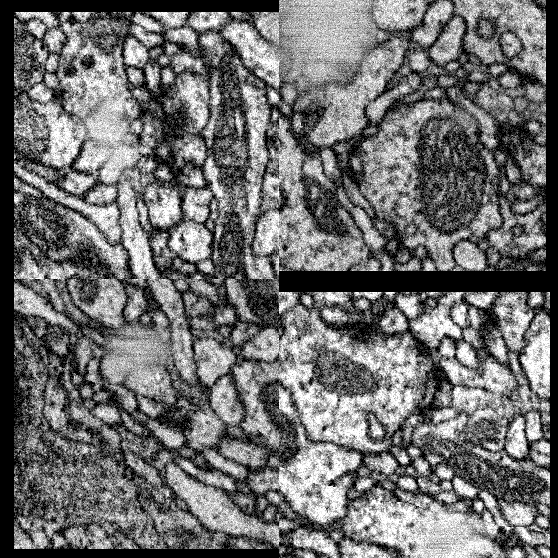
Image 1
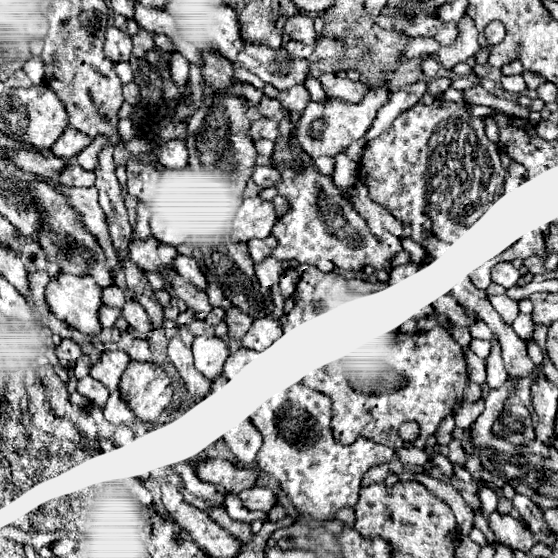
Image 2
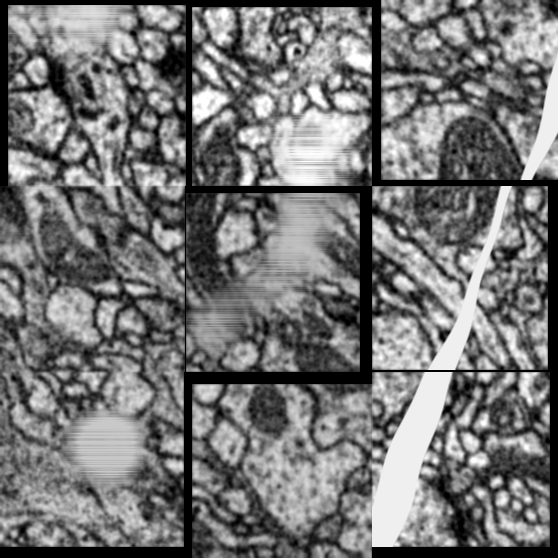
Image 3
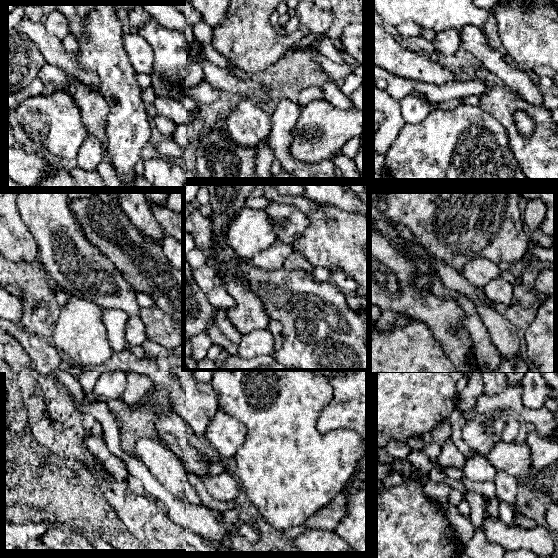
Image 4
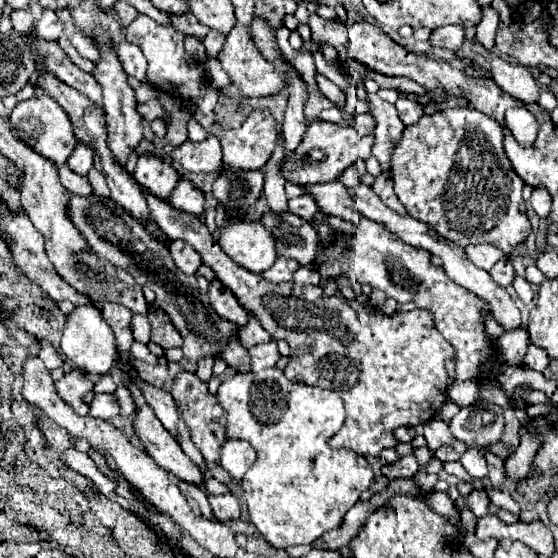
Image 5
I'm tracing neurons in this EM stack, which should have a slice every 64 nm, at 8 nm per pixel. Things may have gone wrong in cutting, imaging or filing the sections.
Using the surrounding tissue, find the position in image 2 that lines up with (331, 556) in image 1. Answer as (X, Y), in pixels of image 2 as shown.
(341, 543)

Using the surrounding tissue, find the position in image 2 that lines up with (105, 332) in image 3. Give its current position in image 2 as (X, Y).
(102, 325)

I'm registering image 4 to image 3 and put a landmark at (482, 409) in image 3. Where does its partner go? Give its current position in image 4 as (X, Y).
(482, 415)

